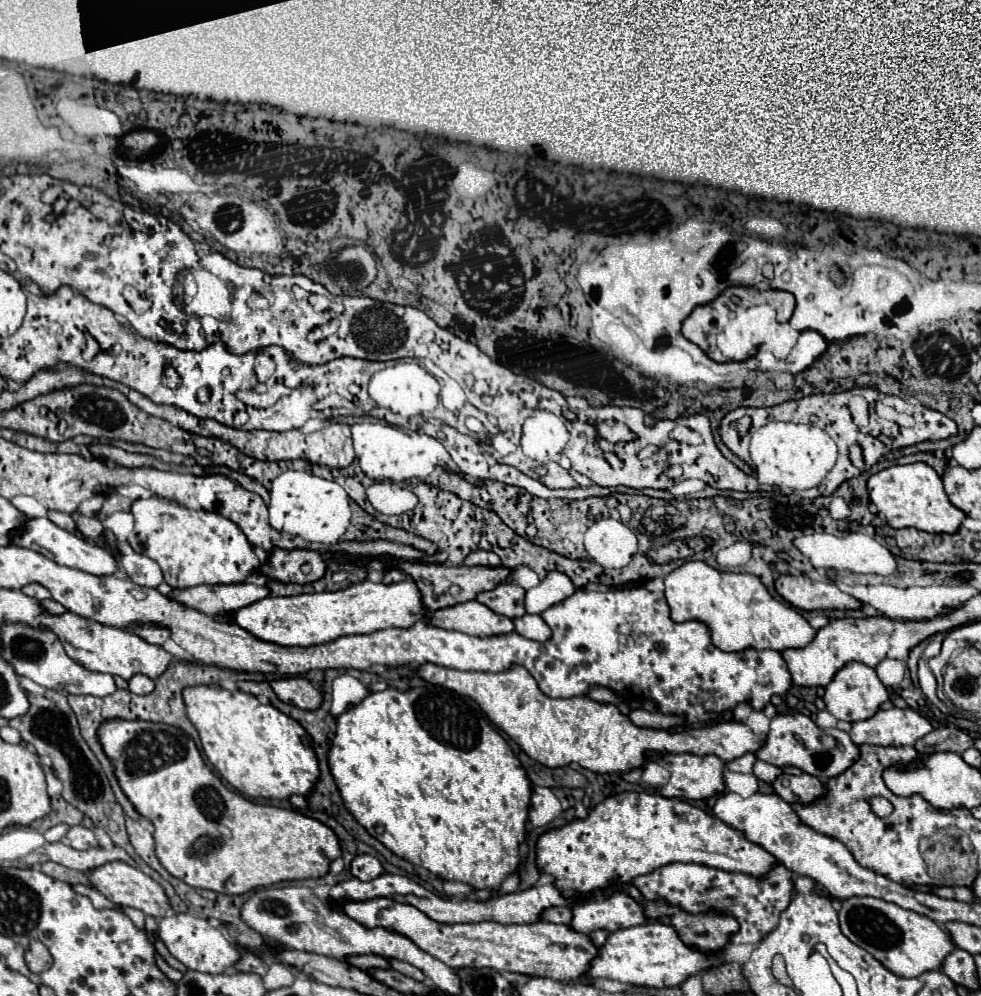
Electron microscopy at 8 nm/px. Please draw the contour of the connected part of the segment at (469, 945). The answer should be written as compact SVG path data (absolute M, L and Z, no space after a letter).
M373 898L365 902L347 900L337 906L329 900L329 906L339 908L349 918L357 920L365 928L387 928L409 940L421 950L445 962L449 968L495 968L499 972L517 972L527 976L547 976L553 980L581 980L587 976L597 946L589 940L589 934L573 930L567 924L551 924L537 920L533 924L499 924L493 920L469 922L469 924L441 924L425 916L411 904L401 904L389 898Z

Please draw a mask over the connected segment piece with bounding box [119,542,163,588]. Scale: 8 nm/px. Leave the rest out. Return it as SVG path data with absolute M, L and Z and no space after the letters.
M127 542L119 544L119 552L121 552L119 564L125 566L129 578L135 584L147 586L147 588L157 588L163 582L161 572L155 572L155 568L159 568L159 564L155 560L149 560L143 554L135 554Z

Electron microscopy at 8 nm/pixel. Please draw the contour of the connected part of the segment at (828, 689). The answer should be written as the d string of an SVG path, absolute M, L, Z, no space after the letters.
M849 662L845 664L835 676L833 680L825 686L825 706L827 710L837 718L837 720L847 720L847 722L859 722L859 720L867 720L869 716L873 716L879 706L889 700L889 692L887 688L881 684L881 680L877 678L875 670L859 664L859 662Z

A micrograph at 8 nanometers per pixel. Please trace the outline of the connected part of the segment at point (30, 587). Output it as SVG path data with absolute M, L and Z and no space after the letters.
M27 584L25 588L21 588L21 592L31 596L31 598L35 598L35 600L39 600L39 602L51 596L51 592L45 586L41 586L41 584Z

